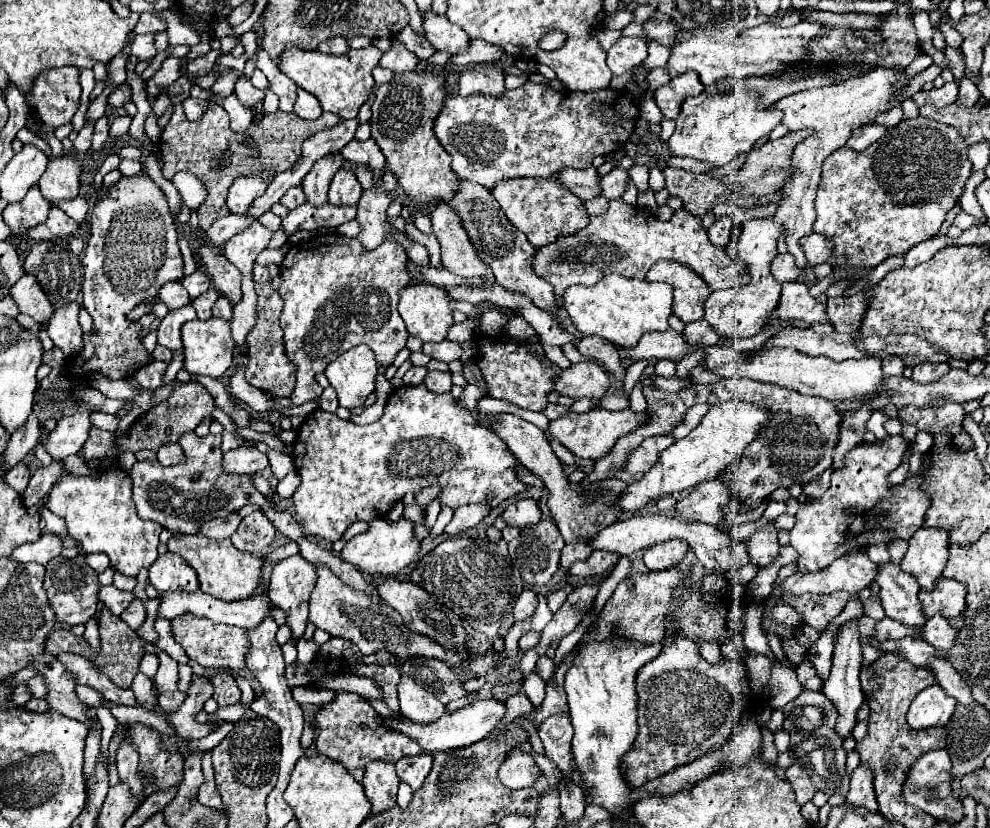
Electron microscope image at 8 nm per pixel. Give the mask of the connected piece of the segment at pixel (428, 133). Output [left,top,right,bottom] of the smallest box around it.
[371,66,459,206]

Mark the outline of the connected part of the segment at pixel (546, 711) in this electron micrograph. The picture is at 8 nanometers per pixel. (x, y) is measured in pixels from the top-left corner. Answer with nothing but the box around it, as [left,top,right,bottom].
[529,654,573,724]

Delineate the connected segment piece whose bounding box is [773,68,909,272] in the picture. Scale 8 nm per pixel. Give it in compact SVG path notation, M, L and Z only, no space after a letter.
M875 68L875 70L867 72L865 76L857 76L857 78L847 80L845 84L803 90L803 92L791 94L787 98L781 98L779 102L773 104L775 108L779 108L785 114L783 124L789 130L813 130L815 132L805 142L796 146L792 158L795 176L785 184L785 188L783 188L785 198L779 204L777 212L773 214L773 220L783 226L787 248L793 254L795 266L799 268L799 272L803 272L809 266L809 262L805 262L805 252L801 250L799 240L813 232L813 222L815 222L813 202L815 202L815 192L817 192L823 160L833 150L843 146L845 138L849 138L849 134L853 134L853 130L875 122L877 114L891 110L891 102L901 96L901 90L907 84L909 84L909 78L905 76L903 70Z

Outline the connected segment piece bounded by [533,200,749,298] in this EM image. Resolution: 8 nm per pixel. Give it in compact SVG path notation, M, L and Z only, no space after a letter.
M611 200L609 212L591 216L589 226L579 230L579 234L563 236L557 242L539 248L533 268L541 278L549 280L555 296L561 298L569 286L591 286L607 274L643 280L649 268L659 260L673 260L693 268L711 290L749 284L747 264L737 264L725 248L713 246L699 218L681 208L669 222L661 222L641 208L627 206L623 200Z

